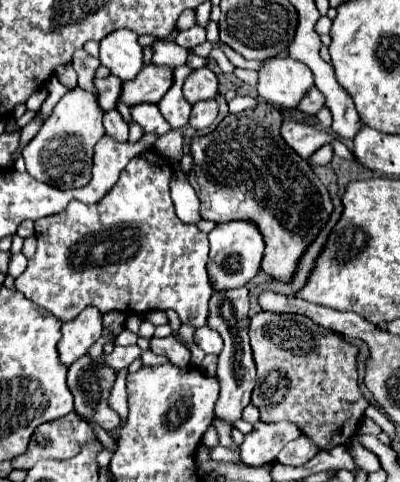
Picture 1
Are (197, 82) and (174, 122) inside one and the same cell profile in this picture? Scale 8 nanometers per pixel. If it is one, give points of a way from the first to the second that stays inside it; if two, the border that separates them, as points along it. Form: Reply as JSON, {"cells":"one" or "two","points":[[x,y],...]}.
{"cells":"two","points":[[192,105],[185,100],[182,87],[184,79],[190,76],[194,70]]}

